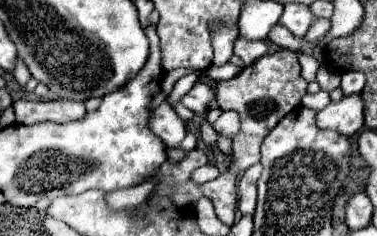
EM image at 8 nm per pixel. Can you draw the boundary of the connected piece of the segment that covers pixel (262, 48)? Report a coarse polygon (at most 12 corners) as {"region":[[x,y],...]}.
{"region":[[234,40],[234,54],[246,66],[266,52],[264,40]]}

